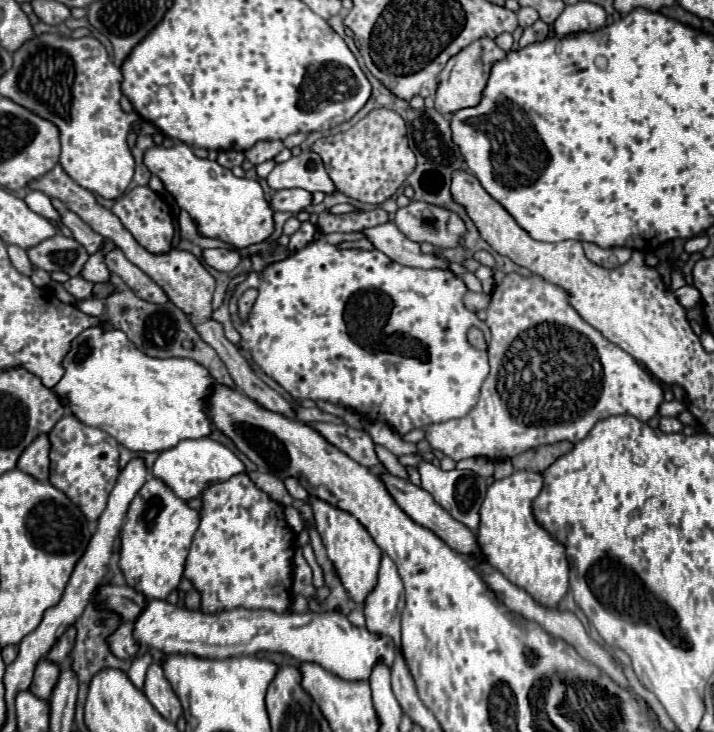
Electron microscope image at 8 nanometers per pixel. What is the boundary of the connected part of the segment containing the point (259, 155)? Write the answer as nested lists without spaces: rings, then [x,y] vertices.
[[[259,141],[257,145],[253,145],[249,151],[245,151],[245,157],[253,163],[253,165],[259,165],[263,161],[269,161],[269,159],[275,159],[275,155],[279,151],[283,151],[285,145],[281,141]]]

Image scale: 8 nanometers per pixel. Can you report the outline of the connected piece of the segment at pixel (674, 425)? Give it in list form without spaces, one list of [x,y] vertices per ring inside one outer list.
[[[661,417],[659,429],[663,433],[679,433],[679,431],[683,431],[683,425],[681,425],[681,421],[677,417]]]

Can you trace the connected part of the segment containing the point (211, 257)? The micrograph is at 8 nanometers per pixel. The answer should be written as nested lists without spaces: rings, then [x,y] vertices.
[[[205,249],[203,257],[205,257],[205,263],[217,271],[233,271],[241,261],[241,255],[229,249]]]

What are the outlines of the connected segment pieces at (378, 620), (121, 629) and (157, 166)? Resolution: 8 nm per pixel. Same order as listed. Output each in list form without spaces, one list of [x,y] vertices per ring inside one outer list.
[[[383,555],[377,585],[363,603],[367,629],[375,635],[389,635],[400,649],[401,614],[405,606],[405,589],[397,567],[389,555]]]
[[[121,623],[109,637],[107,637],[107,643],[109,643],[109,649],[115,657],[119,659],[131,659],[135,657],[137,653],[137,643],[131,635],[131,629],[133,629],[133,623]]]
[[[175,143],[171,147],[149,147],[143,163],[163,181],[177,205],[191,215],[197,229],[205,237],[215,237],[235,247],[247,247],[265,241],[273,233],[273,211],[257,181],[239,179],[217,161],[195,157],[191,147],[185,143]]]

